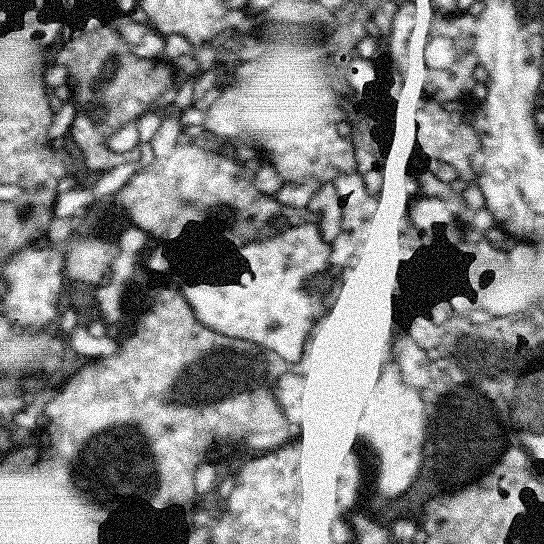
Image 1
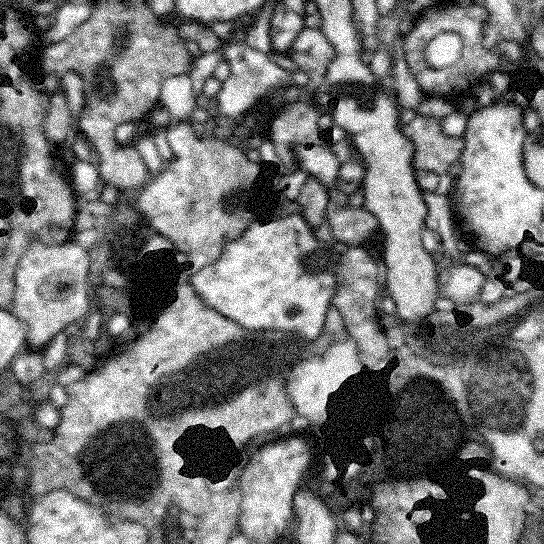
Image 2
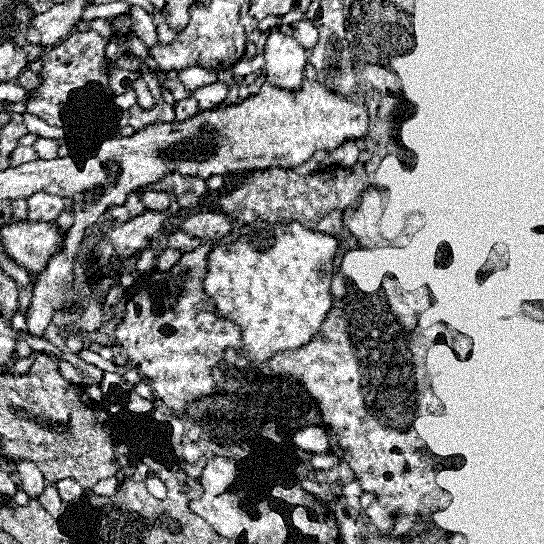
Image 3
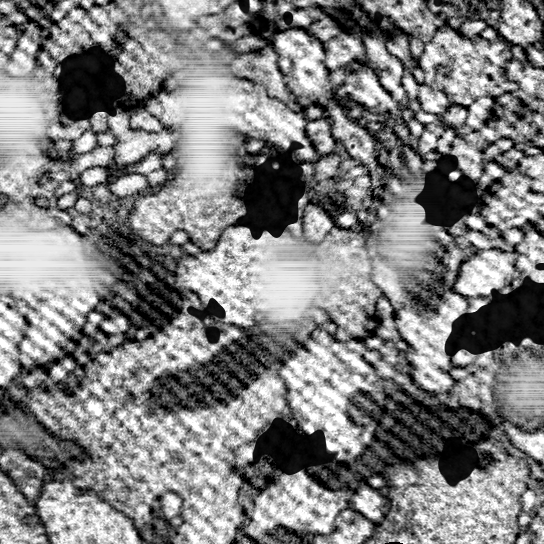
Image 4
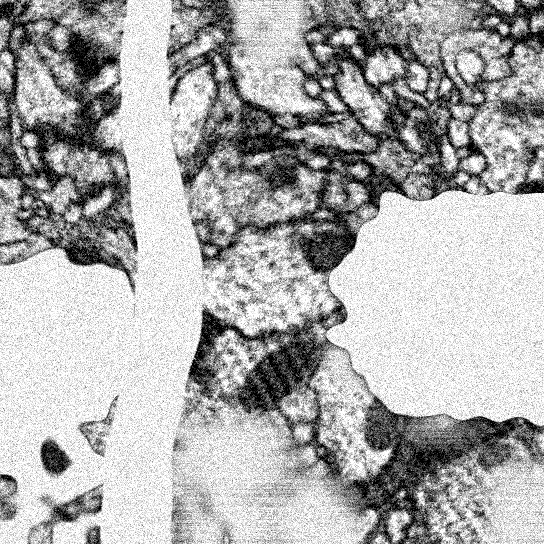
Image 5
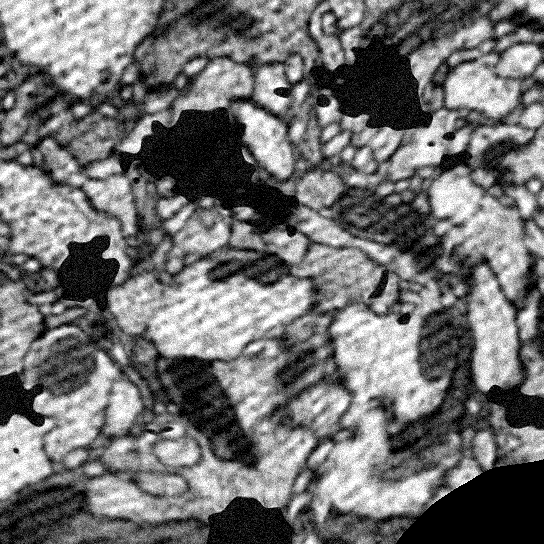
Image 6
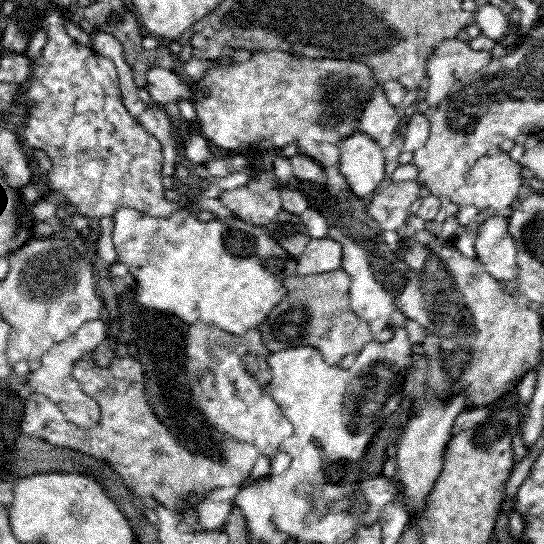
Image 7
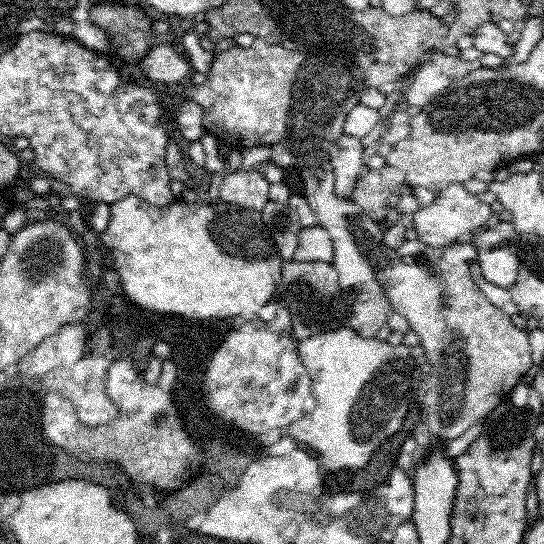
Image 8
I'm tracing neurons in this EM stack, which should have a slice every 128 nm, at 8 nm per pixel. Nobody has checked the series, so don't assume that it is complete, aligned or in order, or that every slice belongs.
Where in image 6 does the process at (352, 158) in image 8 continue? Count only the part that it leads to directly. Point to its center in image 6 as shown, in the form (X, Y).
(272, 144)

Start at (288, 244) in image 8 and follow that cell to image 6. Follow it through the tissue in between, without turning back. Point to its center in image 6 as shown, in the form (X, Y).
(245, 238)

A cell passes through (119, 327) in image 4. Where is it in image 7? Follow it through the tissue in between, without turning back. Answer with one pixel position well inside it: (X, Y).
(55, 379)

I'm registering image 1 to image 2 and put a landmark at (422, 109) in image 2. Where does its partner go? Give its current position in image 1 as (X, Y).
(425, 103)

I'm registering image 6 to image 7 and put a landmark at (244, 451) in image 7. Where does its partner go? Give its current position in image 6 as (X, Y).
(298, 446)

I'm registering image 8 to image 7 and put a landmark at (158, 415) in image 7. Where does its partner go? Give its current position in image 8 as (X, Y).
(178, 405)

